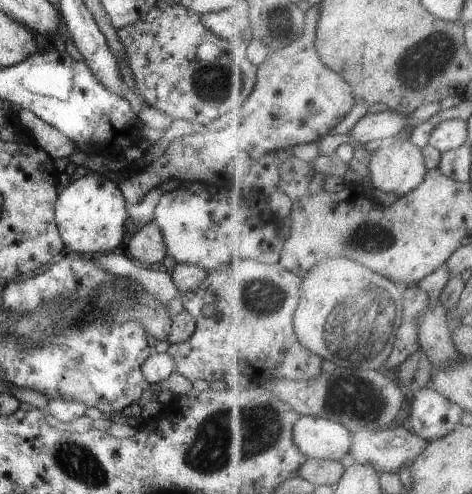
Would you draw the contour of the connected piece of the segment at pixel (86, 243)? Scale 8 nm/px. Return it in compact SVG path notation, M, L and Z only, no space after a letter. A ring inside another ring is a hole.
M90 171L73 179L64 188L64 191L57 196L54 207L55 223L60 231L62 242L70 254L74 256L97 256L124 249L128 236L125 223L129 218L128 213L126 213L126 203L122 191L108 176Z

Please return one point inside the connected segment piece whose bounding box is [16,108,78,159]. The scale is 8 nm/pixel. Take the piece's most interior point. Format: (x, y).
(49, 138)

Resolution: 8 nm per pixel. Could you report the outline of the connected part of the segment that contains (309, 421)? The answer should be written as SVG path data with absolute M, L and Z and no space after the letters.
M312 415L299 418L295 437L304 454L312 459L342 460L351 453L354 444L354 433L347 426Z

